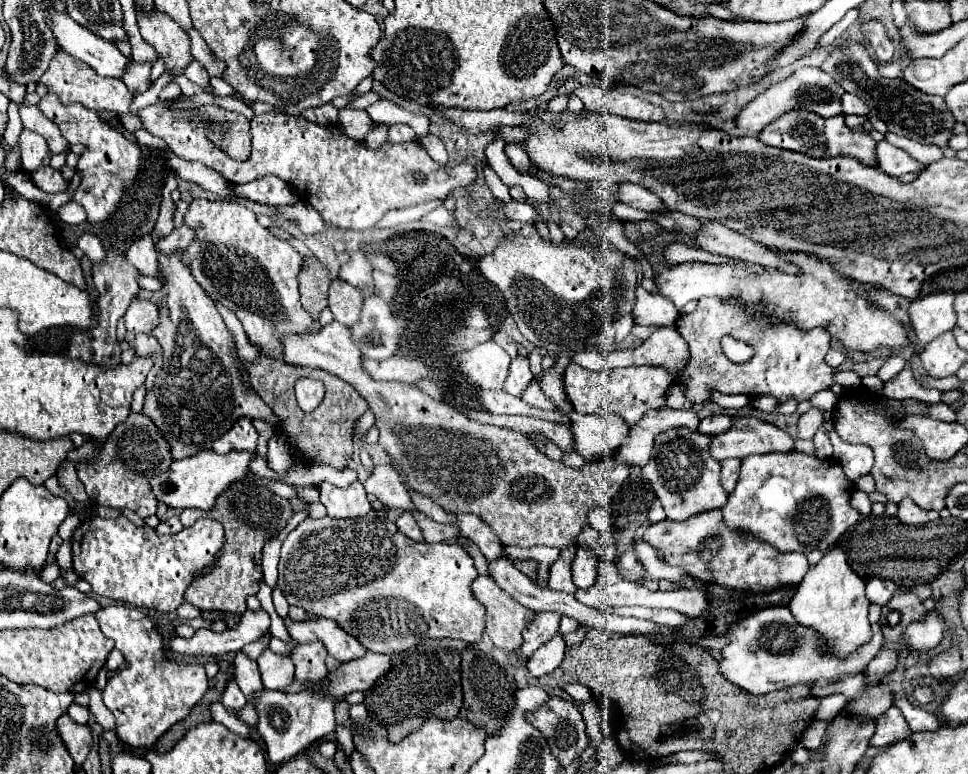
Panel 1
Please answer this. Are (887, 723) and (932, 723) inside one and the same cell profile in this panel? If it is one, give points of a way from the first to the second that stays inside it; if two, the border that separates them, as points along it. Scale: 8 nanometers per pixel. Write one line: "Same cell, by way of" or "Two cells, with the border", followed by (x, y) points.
Two cells, with the border (893, 705), (897, 706), (902, 711), (902, 714), (904, 715), (904, 718), (906, 719), (908, 726), (913, 730), (913, 732)

